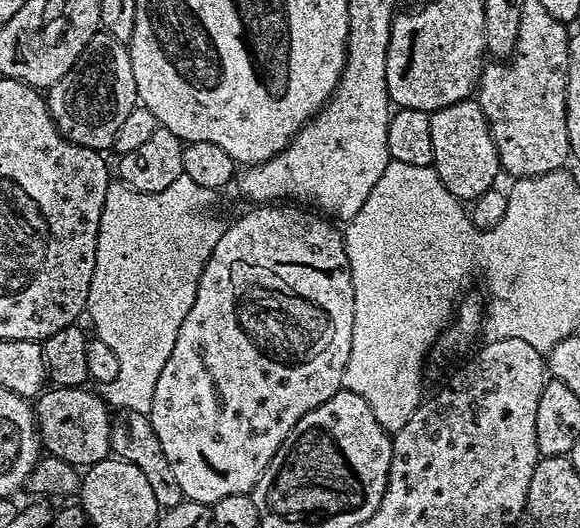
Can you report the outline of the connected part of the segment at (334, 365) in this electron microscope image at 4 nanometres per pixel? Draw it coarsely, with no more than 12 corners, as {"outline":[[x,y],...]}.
{"outline":[[294,203],[223,228],[148,415],[249,494],[343,388],[352,275]]}

